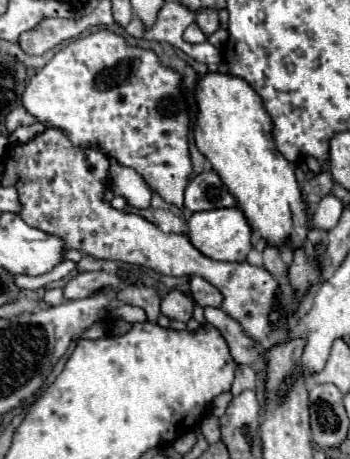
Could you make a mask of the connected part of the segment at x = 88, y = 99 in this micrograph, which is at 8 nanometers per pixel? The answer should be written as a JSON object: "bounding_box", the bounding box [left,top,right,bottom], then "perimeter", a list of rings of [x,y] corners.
{"bounding_box":[22,29,192,209],"perimeter":[[[98,29],[60,49],[48,65],[28,81],[22,103],[40,123],[62,129],[76,147],[104,149],[104,153],[114,157],[120,165],[138,171],[166,203],[184,209],[184,189],[192,175],[188,151],[188,103],[182,93],[182,75],[164,67],[152,49],[130,45],[122,35],[110,29]]]}

